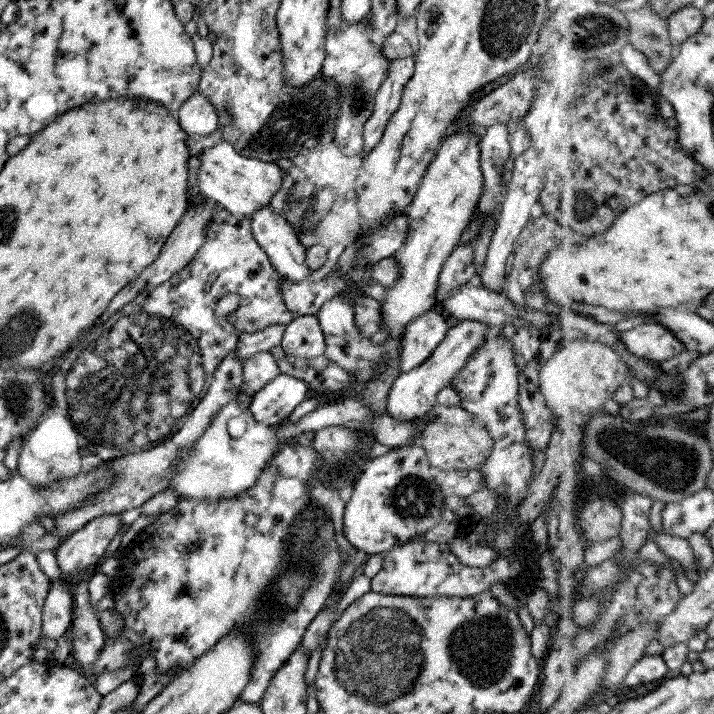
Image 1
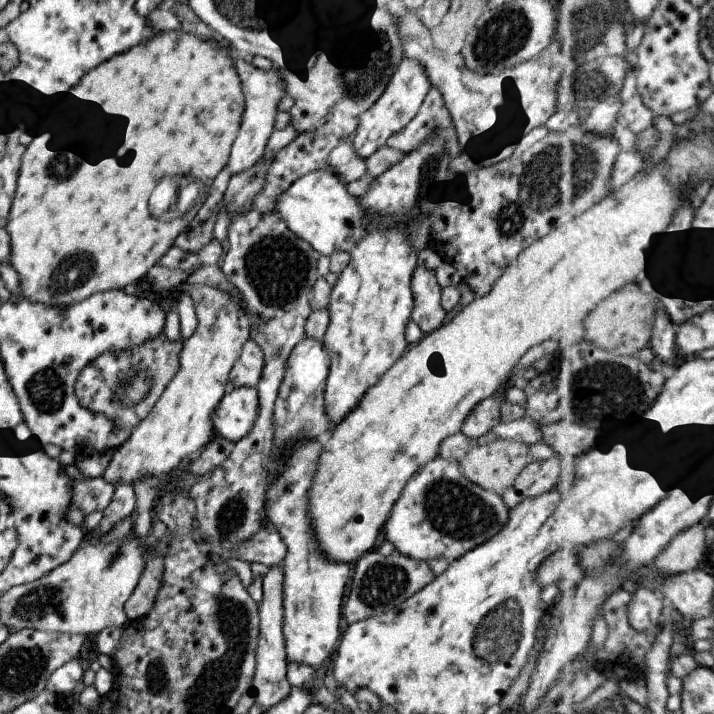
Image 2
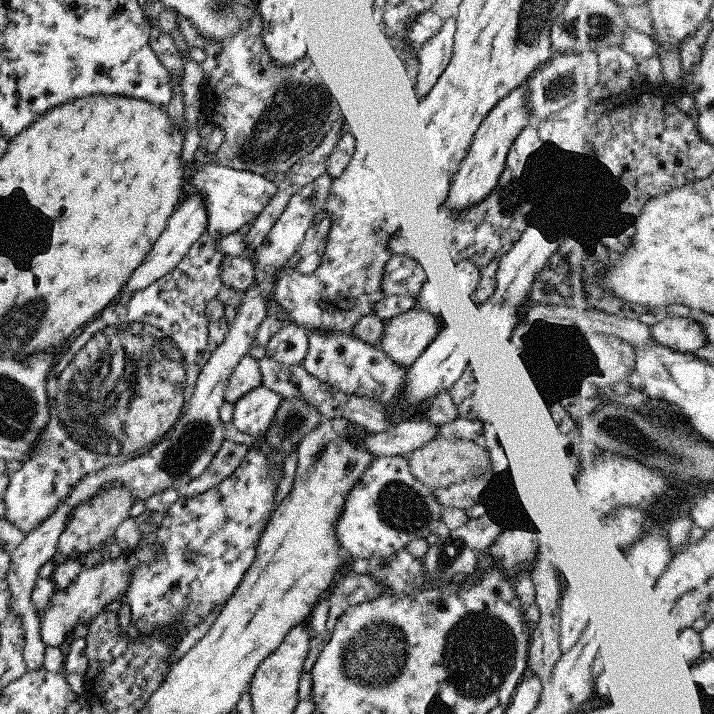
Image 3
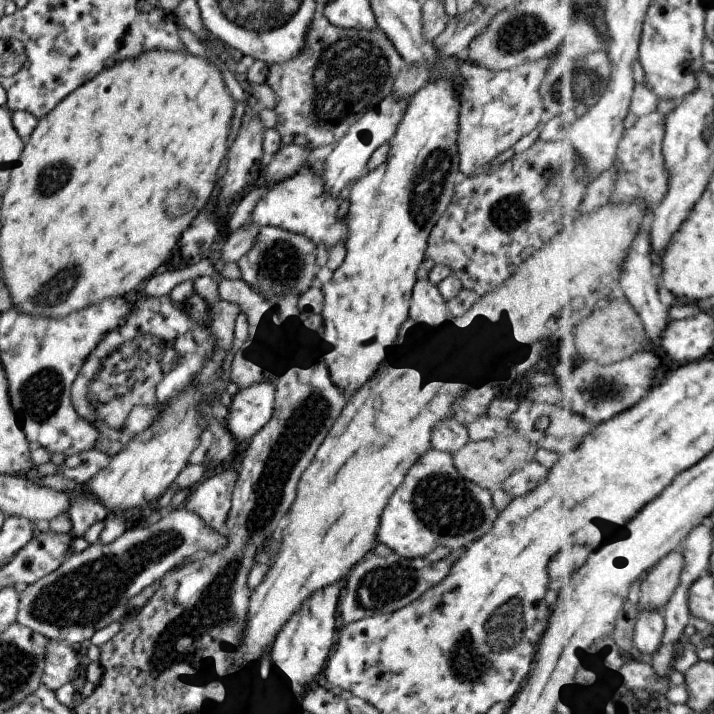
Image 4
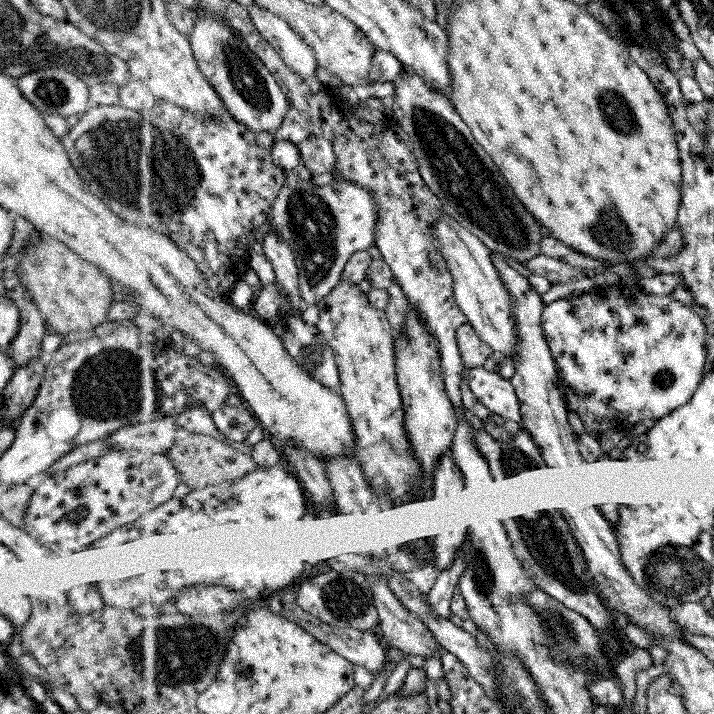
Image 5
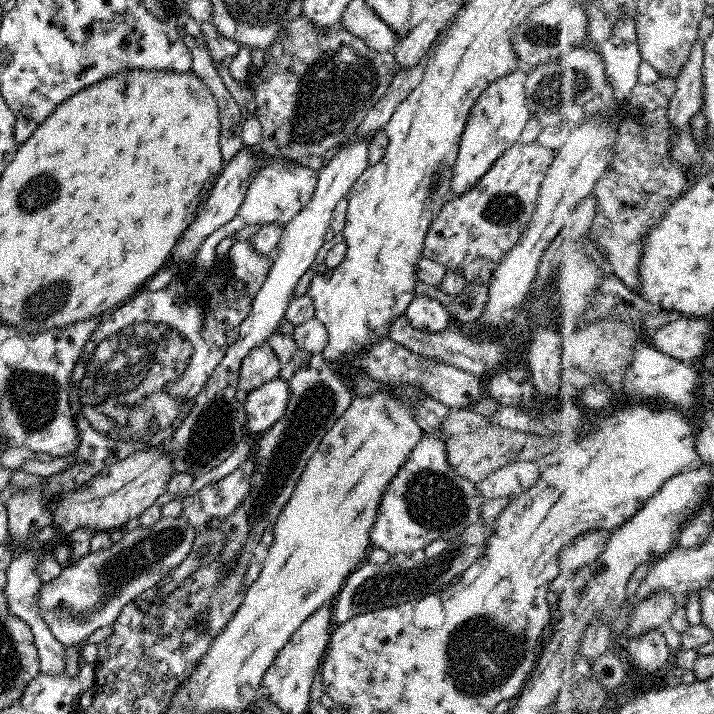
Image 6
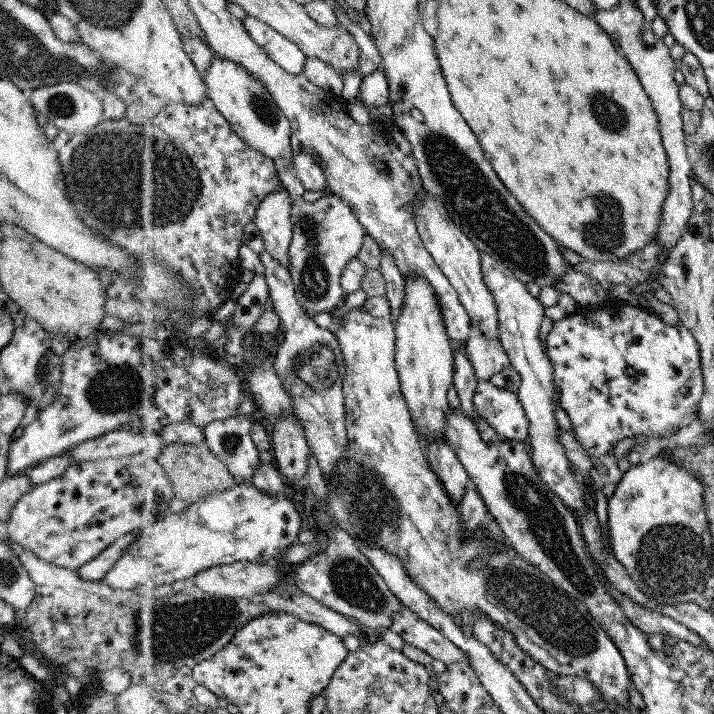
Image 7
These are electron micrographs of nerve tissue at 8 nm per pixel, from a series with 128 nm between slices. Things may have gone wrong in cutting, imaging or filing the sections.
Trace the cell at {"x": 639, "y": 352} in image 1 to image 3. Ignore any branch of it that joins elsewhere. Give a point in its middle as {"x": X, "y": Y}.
{"x": 685, "y": 335}

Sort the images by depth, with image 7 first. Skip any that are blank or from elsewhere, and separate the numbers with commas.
7, 5, 2, 4, 6, 3, 1

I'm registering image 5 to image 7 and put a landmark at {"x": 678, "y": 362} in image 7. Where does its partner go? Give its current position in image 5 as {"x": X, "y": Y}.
{"x": 676, "y": 345}

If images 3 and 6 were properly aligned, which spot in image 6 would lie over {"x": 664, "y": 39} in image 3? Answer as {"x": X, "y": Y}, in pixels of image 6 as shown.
{"x": 654, "y": 43}

